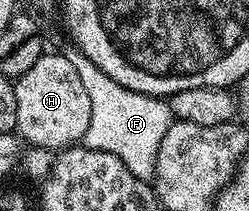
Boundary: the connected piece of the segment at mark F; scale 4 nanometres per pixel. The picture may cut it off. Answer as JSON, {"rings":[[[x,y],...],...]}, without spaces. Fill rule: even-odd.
{"rings":[[[78,49],[72,50],[70,57],[73,65],[77,65],[77,73],[81,73],[81,82],[89,92],[91,102],[86,146],[121,157],[133,177],[154,180],[157,149],[161,149],[161,137],[165,137],[173,122],[170,106],[162,98],[142,95],[133,89],[125,89],[125,85],[117,85],[113,77],[105,77],[105,73],[101,73],[101,69],[97,69],[97,65],[93,65],[93,61],[85,58]]]}

